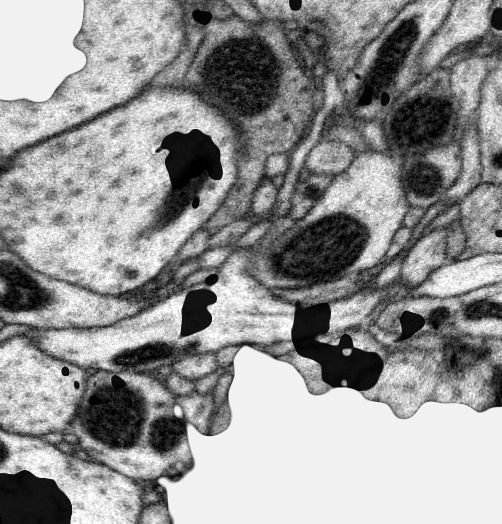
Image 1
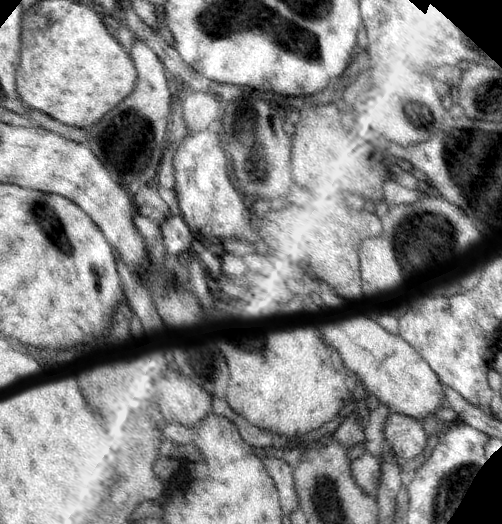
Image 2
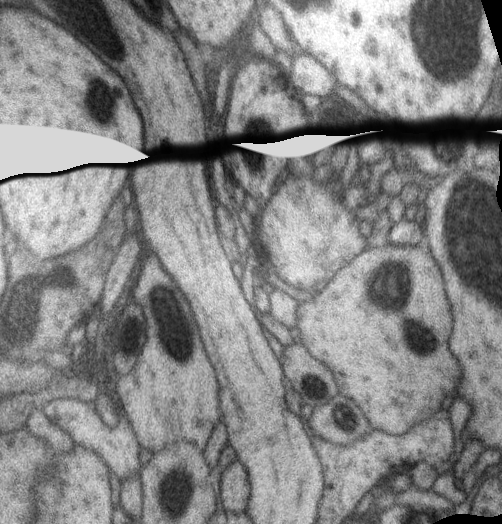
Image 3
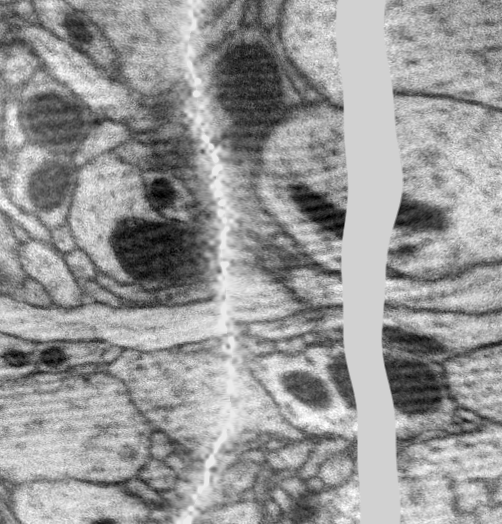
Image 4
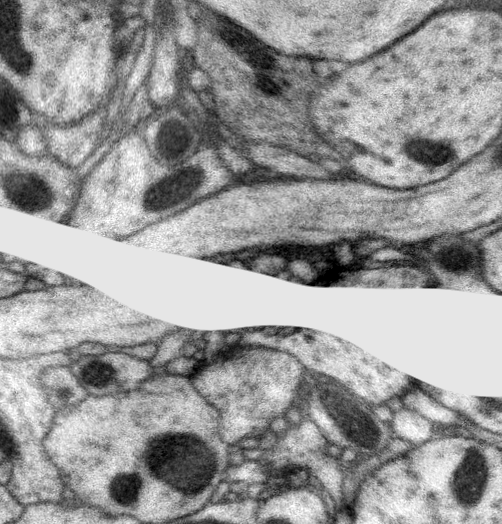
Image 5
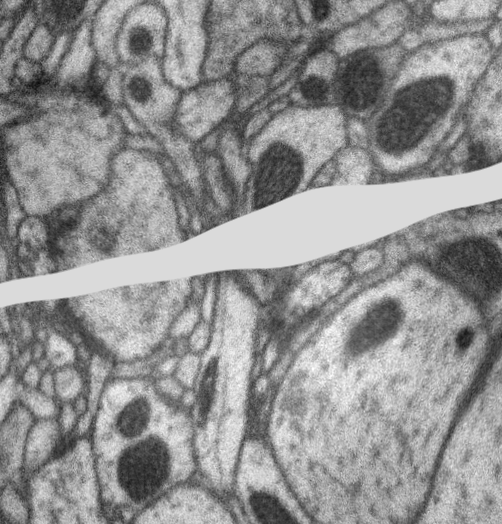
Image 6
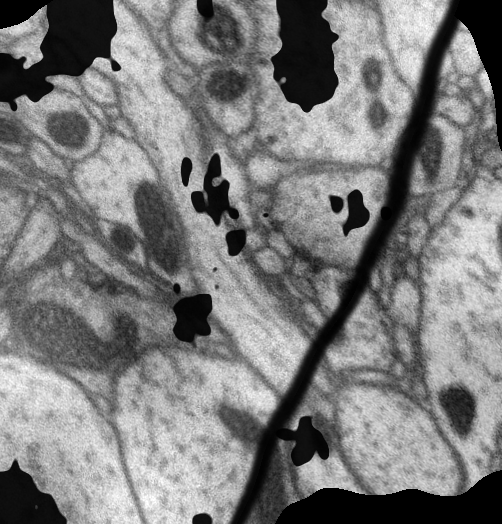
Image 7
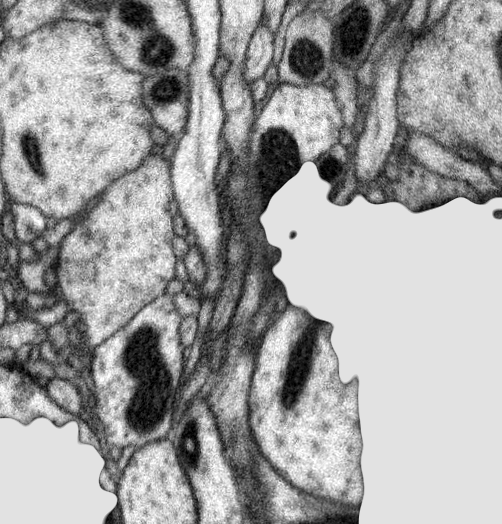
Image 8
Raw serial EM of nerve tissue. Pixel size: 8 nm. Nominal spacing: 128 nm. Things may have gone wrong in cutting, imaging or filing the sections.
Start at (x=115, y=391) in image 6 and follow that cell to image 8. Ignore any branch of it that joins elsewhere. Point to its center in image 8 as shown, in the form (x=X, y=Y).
(x=138, y=374)

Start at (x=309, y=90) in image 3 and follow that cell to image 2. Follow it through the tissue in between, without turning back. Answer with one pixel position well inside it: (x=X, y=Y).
(x=201, y=109)

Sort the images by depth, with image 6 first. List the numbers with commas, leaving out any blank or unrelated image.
6, 1, 4, 8, 7, 3, 5, 2

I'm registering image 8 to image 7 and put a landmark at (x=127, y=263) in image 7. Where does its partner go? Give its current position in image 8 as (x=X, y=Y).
(x=343, y=192)

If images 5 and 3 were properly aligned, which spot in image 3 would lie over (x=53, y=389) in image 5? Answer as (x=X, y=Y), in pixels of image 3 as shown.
(x=336, y=421)

